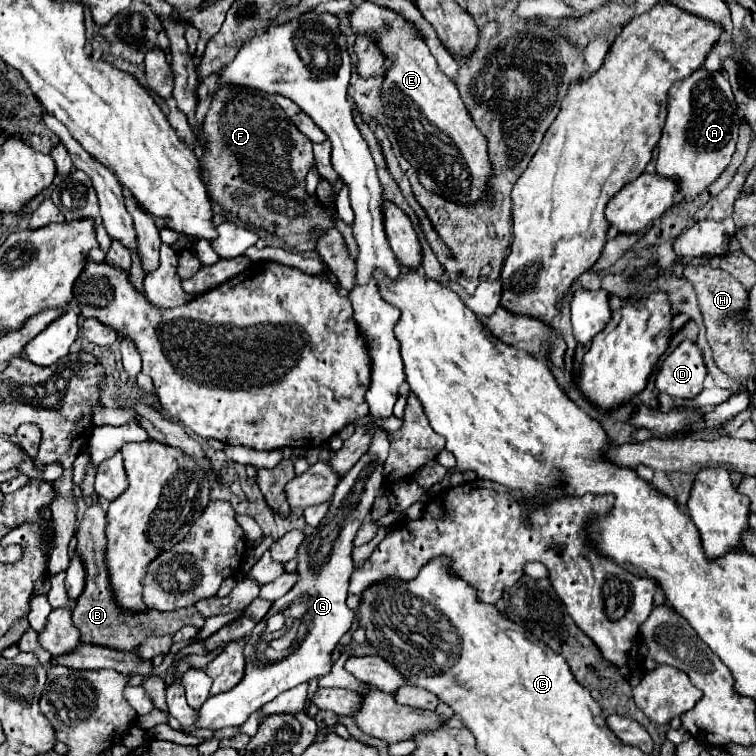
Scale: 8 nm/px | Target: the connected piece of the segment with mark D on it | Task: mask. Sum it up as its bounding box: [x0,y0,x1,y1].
[655,340,707,400]

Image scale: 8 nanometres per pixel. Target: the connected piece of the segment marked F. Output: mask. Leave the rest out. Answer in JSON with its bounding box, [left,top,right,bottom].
[203,86,335,252]

